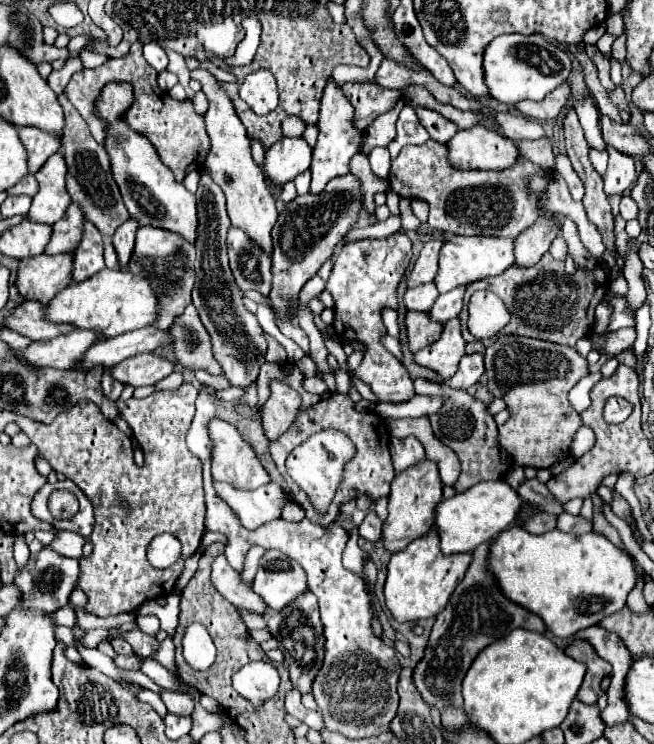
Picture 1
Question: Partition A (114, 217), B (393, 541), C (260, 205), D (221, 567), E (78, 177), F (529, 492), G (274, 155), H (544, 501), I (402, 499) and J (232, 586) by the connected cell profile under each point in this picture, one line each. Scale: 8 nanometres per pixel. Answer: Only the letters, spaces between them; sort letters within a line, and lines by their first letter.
A E
B I
C
D J
F H
G

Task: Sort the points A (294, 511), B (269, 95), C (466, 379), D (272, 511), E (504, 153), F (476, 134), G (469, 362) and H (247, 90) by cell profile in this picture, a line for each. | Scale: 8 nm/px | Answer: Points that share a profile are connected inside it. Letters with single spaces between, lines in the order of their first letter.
A
B H
C G
D
E F

